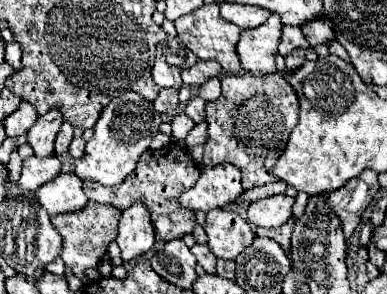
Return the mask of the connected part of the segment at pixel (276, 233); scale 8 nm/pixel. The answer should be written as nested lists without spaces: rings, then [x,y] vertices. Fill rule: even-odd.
[[[294,216],[288,220],[288,224],[282,224],[280,228],[256,228],[254,232],[258,234],[258,236],[266,236],[266,238],[272,238],[272,240],[276,240],[280,246],[284,246],[284,250],[288,252],[290,250],[290,234],[292,234],[292,226],[296,224],[296,220],[294,220]]]

